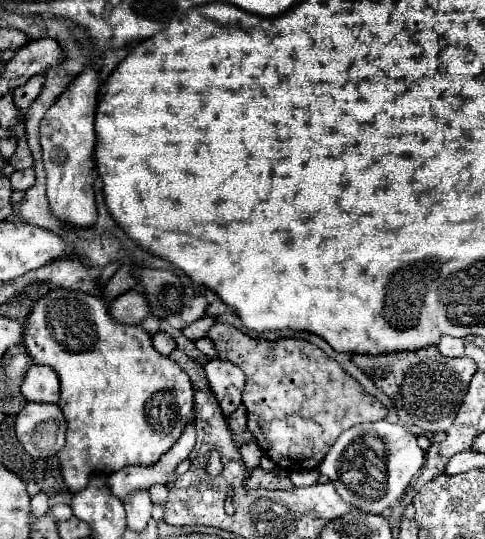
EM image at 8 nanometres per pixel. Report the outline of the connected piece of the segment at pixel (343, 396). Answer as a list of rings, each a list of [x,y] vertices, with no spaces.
[[[215,323],[211,327],[213,343],[221,359],[233,361],[237,367],[243,369],[247,375],[247,385],[243,391],[243,405],[247,407],[249,417],[249,431],[257,439],[257,445],[261,451],[275,461],[277,467],[285,471],[311,471],[317,469],[331,445],[337,441],[337,437],[347,431],[353,425],[365,423],[365,421],[377,421],[385,419],[387,409],[369,395],[351,375],[347,375],[341,365],[327,357],[317,345],[303,341],[303,339],[263,339],[259,335],[243,333],[241,329],[223,323]]]

